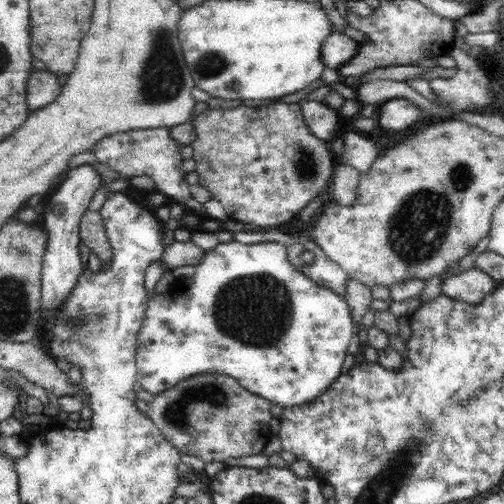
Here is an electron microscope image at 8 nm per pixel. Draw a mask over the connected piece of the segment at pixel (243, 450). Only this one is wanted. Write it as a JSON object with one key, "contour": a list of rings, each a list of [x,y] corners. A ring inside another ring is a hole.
{"contour":[[[201,374],[192,375],[192,378],[183,380],[171,389],[155,395],[154,400],[149,403],[146,415],[181,455],[198,456],[206,464],[208,462],[224,463],[229,458],[261,454],[271,437],[270,422],[273,417],[270,413],[270,406],[268,400],[244,389],[235,378],[225,374]]]}

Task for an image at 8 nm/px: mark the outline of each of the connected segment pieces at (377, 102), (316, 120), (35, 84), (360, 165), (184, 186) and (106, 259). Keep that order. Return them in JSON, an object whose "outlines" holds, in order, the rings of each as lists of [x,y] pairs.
{"outlines":[[[[376,80],[368,82],[368,84],[361,84],[355,86],[356,96],[355,100],[359,107],[372,105],[375,108],[384,104],[388,100],[396,98],[404,98],[412,101],[416,106],[428,113],[432,113],[434,118],[439,116],[441,112],[438,105],[424,98],[405,84],[405,82],[394,82],[394,80]]],[[[304,102],[301,107],[312,135],[324,142],[335,136],[340,115],[337,110],[320,102]]],[[[30,72],[28,80],[28,108],[31,112],[44,108],[58,99],[62,87],[54,73]]],[[[348,132],[344,138],[343,161],[359,170],[366,172],[379,150],[373,145],[369,138],[360,134]]],[[[148,128],[110,134],[100,139],[93,146],[92,152],[98,162],[110,166],[126,178],[149,176],[155,182],[154,191],[165,195],[169,202],[182,203],[187,211],[205,215],[204,205],[199,204],[191,193],[191,185],[186,180],[187,173],[183,172],[185,159],[181,155],[182,147],[182,144],[172,140],[170,129]]],[[[87,209],[87,212],[80,218],[79,235],[80,240],[98,255],[106,268],[111,262],[112,251],[107,234],[104,233],[104,221],[99,211]]]]}

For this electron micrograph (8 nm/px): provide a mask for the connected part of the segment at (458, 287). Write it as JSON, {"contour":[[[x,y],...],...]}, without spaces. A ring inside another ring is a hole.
{"contour":[[[474,266],[468,271],[452,275],[442,283],[442,293],[448,298],[473,304],[482,302],[495,287],[491,275]]]}

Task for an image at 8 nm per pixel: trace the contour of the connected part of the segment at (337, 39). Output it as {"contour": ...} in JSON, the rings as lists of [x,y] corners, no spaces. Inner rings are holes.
{"contour":[[[330,33],[320,48],[325,69],[339,71],[357,54],[358,42],[343,33]]]}

